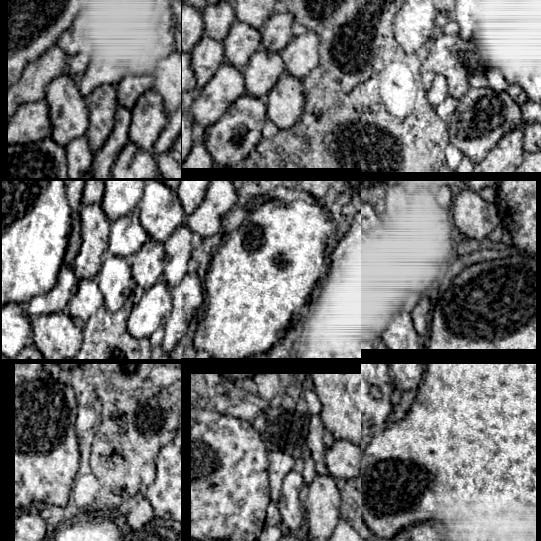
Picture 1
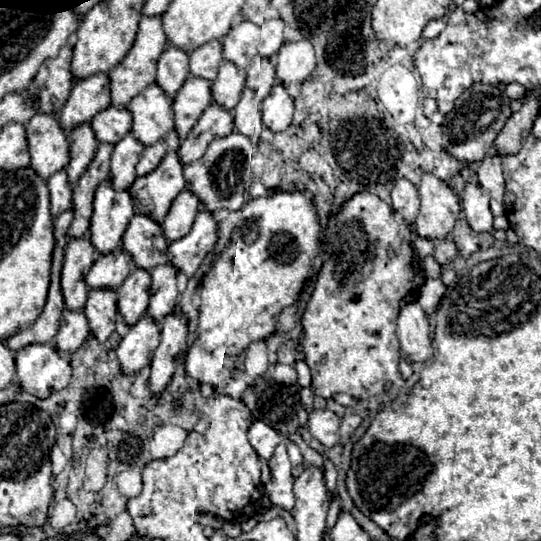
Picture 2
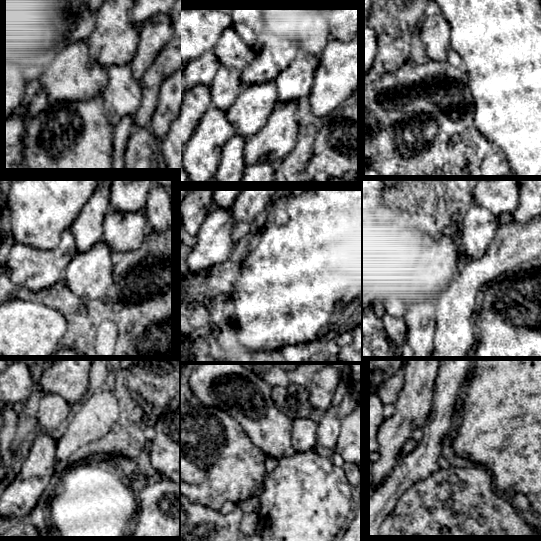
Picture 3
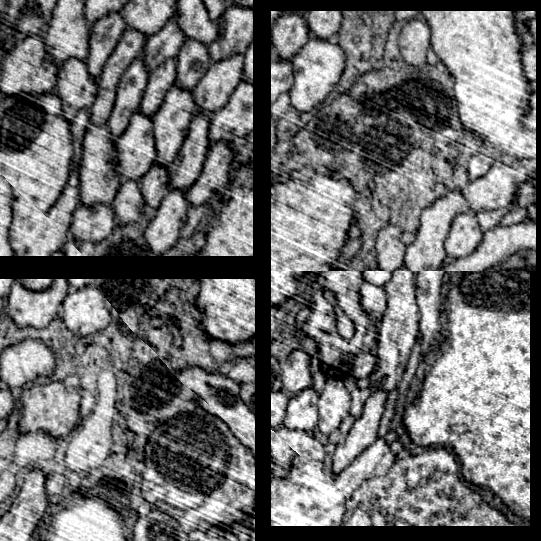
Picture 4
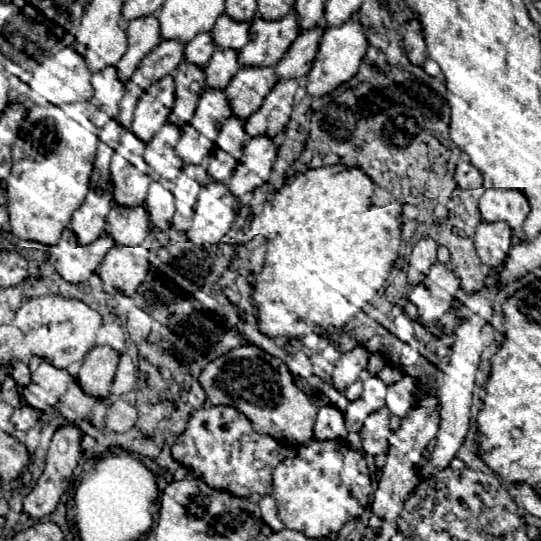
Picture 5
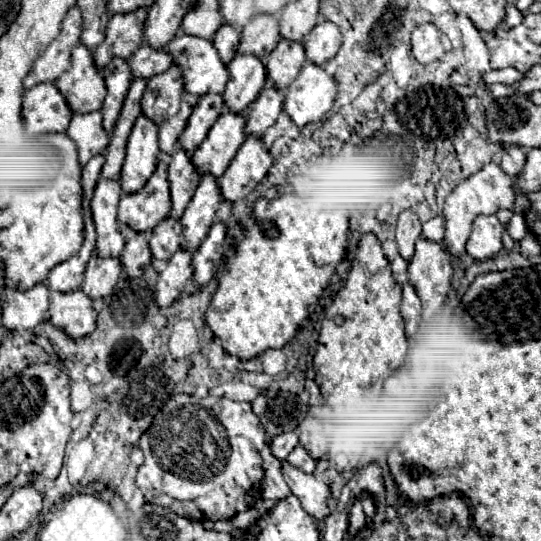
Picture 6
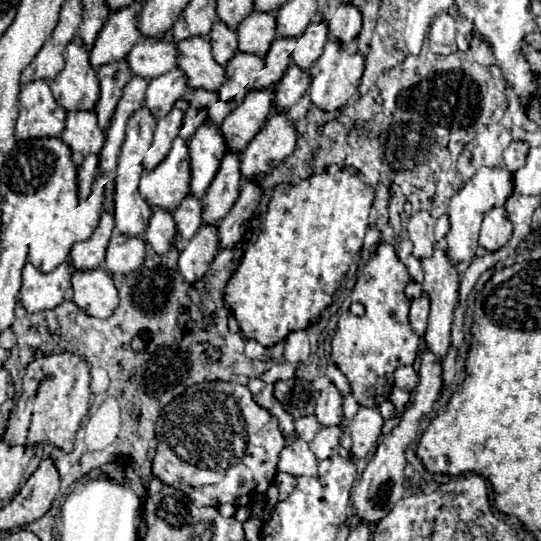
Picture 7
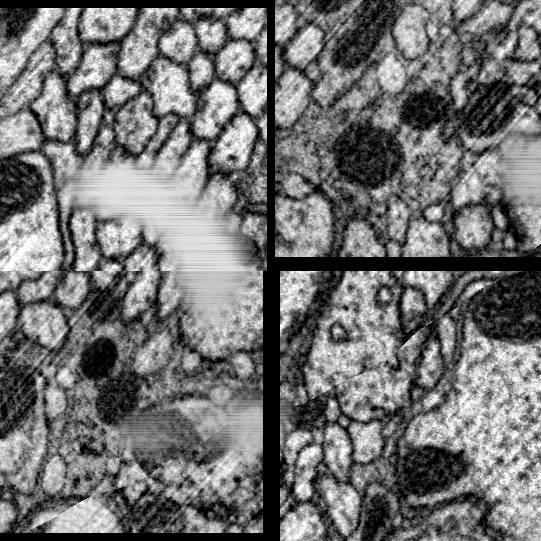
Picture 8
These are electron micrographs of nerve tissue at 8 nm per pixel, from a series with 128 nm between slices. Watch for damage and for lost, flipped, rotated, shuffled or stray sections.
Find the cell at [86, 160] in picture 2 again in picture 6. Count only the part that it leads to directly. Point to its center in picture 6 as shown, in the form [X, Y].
[117, 77]

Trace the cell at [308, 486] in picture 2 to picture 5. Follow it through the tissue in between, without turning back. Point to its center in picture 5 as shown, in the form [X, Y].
[347, 370]

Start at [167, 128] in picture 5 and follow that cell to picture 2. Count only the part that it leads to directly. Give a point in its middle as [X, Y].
[110, 271]

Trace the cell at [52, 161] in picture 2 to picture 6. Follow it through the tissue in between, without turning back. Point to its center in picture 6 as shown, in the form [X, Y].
[83, 87]

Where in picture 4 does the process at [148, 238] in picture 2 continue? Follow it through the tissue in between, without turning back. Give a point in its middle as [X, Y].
[171, 124]

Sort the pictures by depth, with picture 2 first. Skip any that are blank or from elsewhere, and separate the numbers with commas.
2, 1, 8, 6, 7, 4, 3, 5

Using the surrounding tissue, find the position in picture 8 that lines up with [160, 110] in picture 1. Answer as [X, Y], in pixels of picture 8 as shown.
[135, 128]

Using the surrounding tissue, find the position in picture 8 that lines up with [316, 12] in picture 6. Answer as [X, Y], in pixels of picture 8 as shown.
[307, 6]

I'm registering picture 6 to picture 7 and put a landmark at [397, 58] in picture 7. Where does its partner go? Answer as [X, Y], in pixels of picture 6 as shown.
[384, 67]

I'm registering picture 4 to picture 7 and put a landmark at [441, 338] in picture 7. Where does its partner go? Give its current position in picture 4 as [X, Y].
[405, 319]

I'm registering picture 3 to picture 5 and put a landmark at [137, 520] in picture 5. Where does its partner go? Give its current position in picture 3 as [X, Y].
[120, 516]

